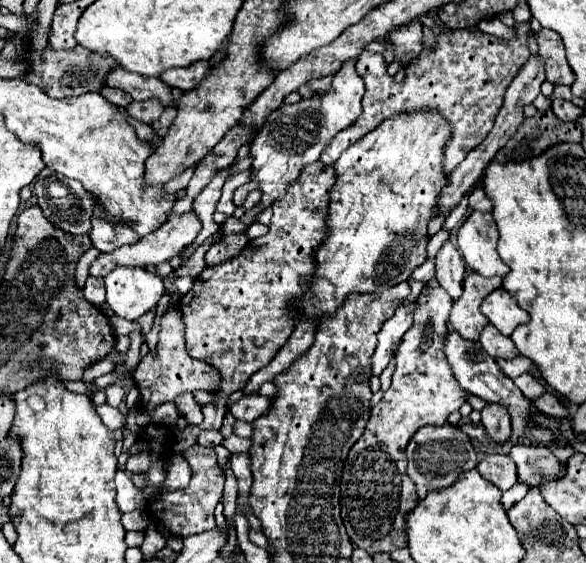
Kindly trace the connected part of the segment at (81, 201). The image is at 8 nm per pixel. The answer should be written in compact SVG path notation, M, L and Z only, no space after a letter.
M44 167L40 171L40 175L36 177L34 183L34 193L38 203L42 205L42 211L46 213L46 217L58 225L64 231L70 231L74 235L78 233L88 233L90 231L90 217L92 217L92 209L94 209L94 201L90 199L90 195L86 193L86 189L68 177L60 177L54 169Z

